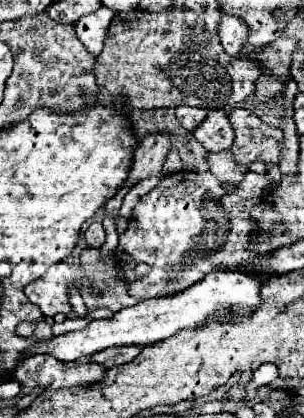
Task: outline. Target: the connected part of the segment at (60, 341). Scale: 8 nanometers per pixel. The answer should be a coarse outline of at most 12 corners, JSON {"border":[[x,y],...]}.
{"border":[[217,270],[25,352],[61,362],[231,324],[281,274]]}

